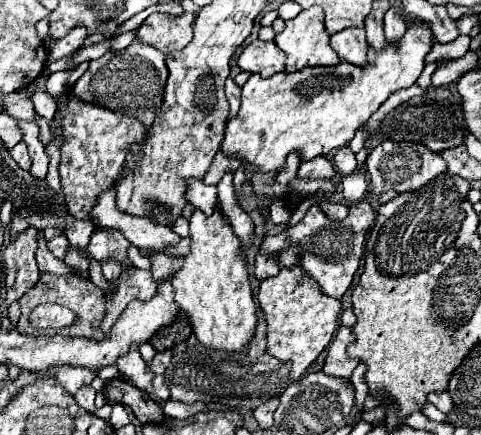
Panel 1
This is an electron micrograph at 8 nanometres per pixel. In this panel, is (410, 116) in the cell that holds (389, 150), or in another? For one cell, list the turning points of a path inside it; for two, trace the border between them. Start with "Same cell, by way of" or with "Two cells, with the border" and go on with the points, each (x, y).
Two cells, with the border (383, 140), (392, 140), (397, 142), (405, 141), (415, 144), (424, 144), (428, 149), (430, 149), (431, 152), (441, 153)

